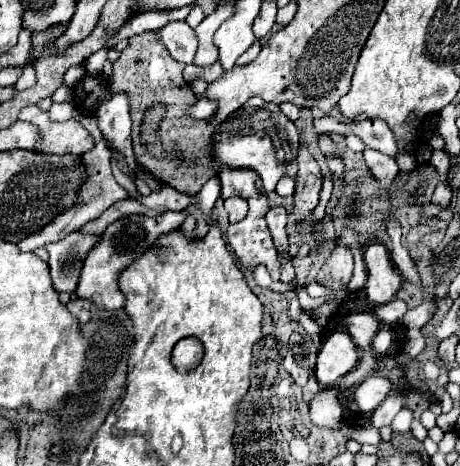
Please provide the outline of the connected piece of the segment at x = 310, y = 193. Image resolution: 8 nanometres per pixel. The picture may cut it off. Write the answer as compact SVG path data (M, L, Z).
M300 144L298 154L298 180L296 180L296 192L294 192L294 214L296 222L304 222L306 216L318 206L318 196L322 190L322 172L308 150L306 144Z

